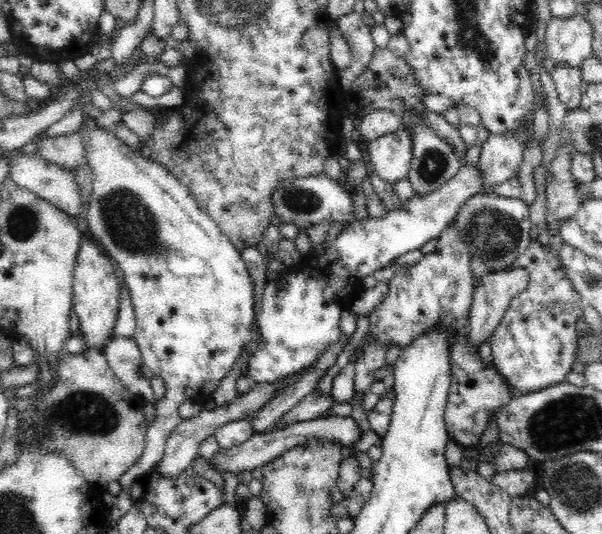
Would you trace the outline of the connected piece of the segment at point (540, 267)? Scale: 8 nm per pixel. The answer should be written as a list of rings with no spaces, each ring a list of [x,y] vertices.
[[[538,241],[528,244],[526,252],[520,253],[512,264],[502,270],[513,268],[526,268],[530,280],[527,288],[513,298],[507,308],[500,324],[490,336],[492,365],[496,367],[498,374],[504,377],[504,383],[508,385],[510,394],[528,394],[539,391],[541,388],[551,387],[564,380],[568,372],[572,372],[572,364],[576,362],[576,323],[583,314],[583,301],[580,294],[572,287],[572,282],[566,274],[559,251],[542,247]]]

